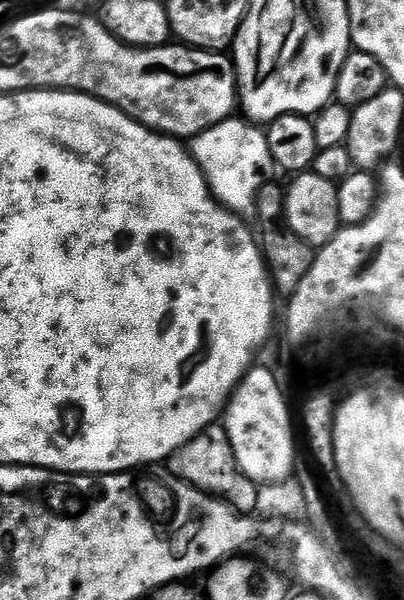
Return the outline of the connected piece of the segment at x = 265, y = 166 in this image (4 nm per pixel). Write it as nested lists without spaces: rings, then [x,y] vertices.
[[[234,116],[195,135],[191,153],[218,203],[242,220],[252,219],[259,188],[270,181],[269,173],[275,170],[266,131],[244,117]]]

